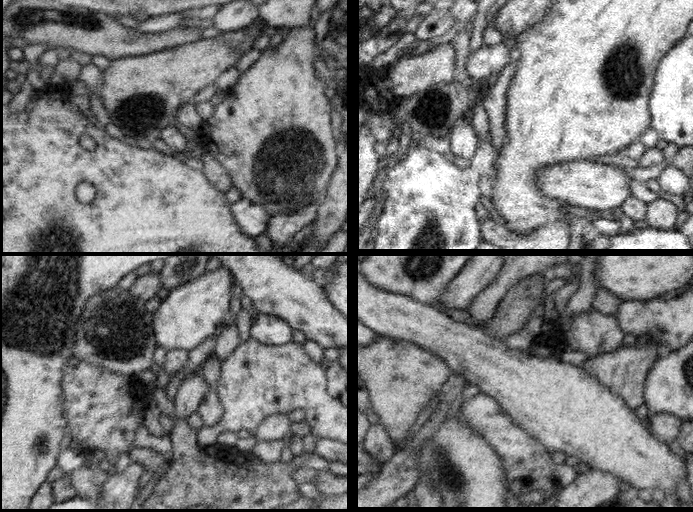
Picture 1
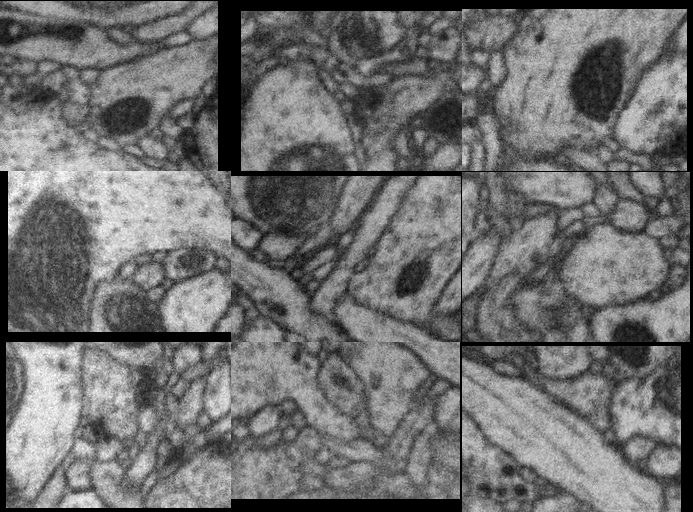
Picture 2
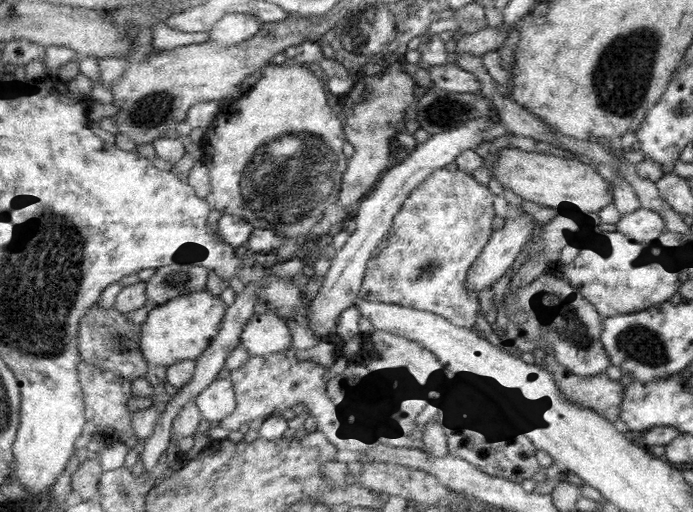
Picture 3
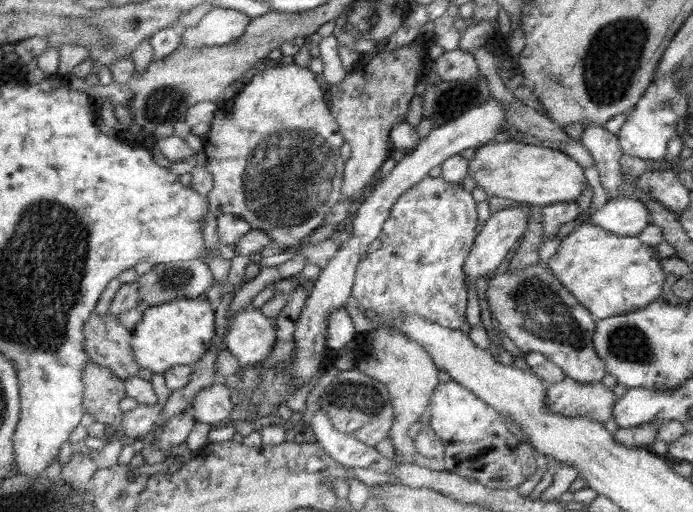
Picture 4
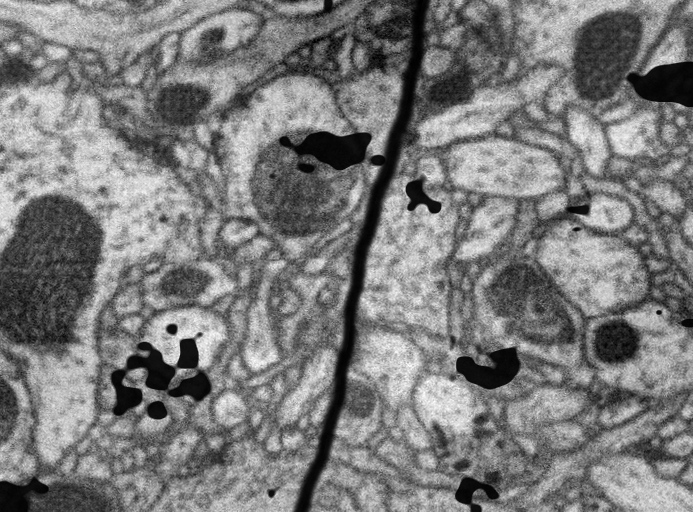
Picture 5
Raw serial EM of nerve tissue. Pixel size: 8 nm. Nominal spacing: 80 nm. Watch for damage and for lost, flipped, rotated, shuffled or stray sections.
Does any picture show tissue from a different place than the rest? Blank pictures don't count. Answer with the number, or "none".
none

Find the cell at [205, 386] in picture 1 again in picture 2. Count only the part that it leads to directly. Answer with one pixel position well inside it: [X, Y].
[192, 403]

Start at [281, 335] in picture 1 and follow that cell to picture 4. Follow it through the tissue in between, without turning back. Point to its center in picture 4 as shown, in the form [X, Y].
[252, 337]

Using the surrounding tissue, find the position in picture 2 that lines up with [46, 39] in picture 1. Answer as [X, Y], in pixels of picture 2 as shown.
[28, 52]

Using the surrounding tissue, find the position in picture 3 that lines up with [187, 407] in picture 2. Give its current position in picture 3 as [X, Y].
[186, 414]

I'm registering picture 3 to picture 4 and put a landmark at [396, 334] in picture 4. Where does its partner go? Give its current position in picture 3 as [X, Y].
[402, 333]

